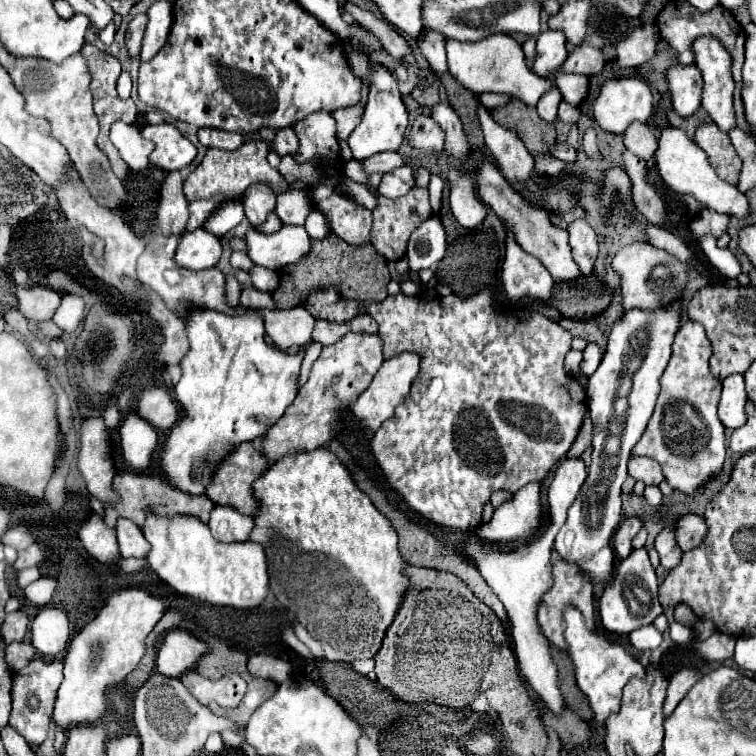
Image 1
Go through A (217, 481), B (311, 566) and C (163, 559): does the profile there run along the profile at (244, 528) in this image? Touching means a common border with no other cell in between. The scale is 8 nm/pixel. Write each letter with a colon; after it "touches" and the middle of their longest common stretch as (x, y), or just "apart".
A: touches (236, 508)
B: touches (252, 527)
C: touches (223, 541)

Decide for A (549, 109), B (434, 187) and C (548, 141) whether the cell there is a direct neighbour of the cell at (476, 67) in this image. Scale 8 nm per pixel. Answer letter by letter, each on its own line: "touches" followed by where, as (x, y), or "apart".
A: touches (544, 94)
B: apart
C: touches (525, 102)

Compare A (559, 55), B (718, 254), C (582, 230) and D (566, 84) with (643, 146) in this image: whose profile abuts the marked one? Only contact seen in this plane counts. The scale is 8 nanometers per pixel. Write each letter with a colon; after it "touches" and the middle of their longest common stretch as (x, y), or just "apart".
A: apart
B: apart
C: apart
D: apart

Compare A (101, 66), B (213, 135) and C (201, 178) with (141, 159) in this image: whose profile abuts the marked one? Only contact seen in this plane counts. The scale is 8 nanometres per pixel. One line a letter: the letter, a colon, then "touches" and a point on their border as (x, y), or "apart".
A: touches (114, 145)
B: apart
C: apart

